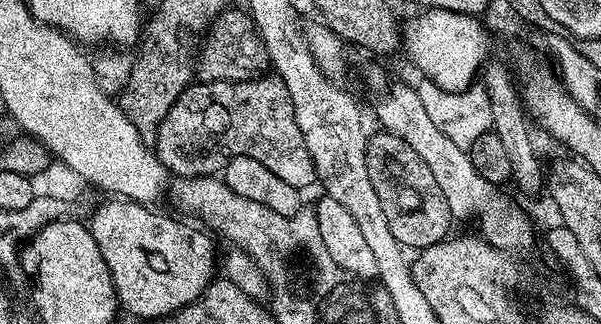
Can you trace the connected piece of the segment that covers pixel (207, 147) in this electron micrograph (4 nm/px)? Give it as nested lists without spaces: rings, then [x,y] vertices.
[[[263,75],[254,81],[215,79],[205,82],[204,85],[188,85],[185,92],[173,103],[169,115],[165,115],[165,119],[155,130],[153,148],[168,172],[179,177],[211,175],[222,170],[232,157],[252,157],[257,159],[257,163],[265,163],[265,167],[269,167],[273,175],[285,179],[285,183],[293,183],[293,187],[301,191],[307,191],[317,181],[309,147],[305,147],[301,127],[297,127],[293,99],[278,75]]]

